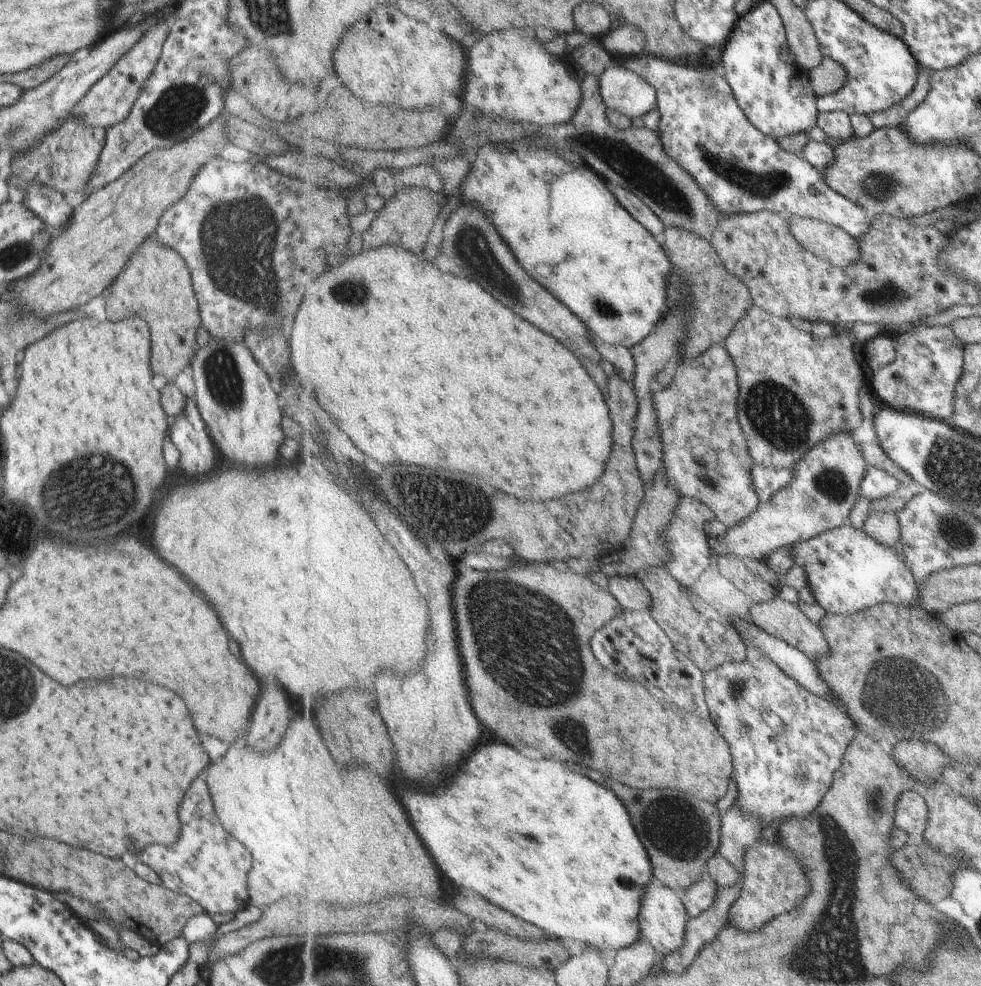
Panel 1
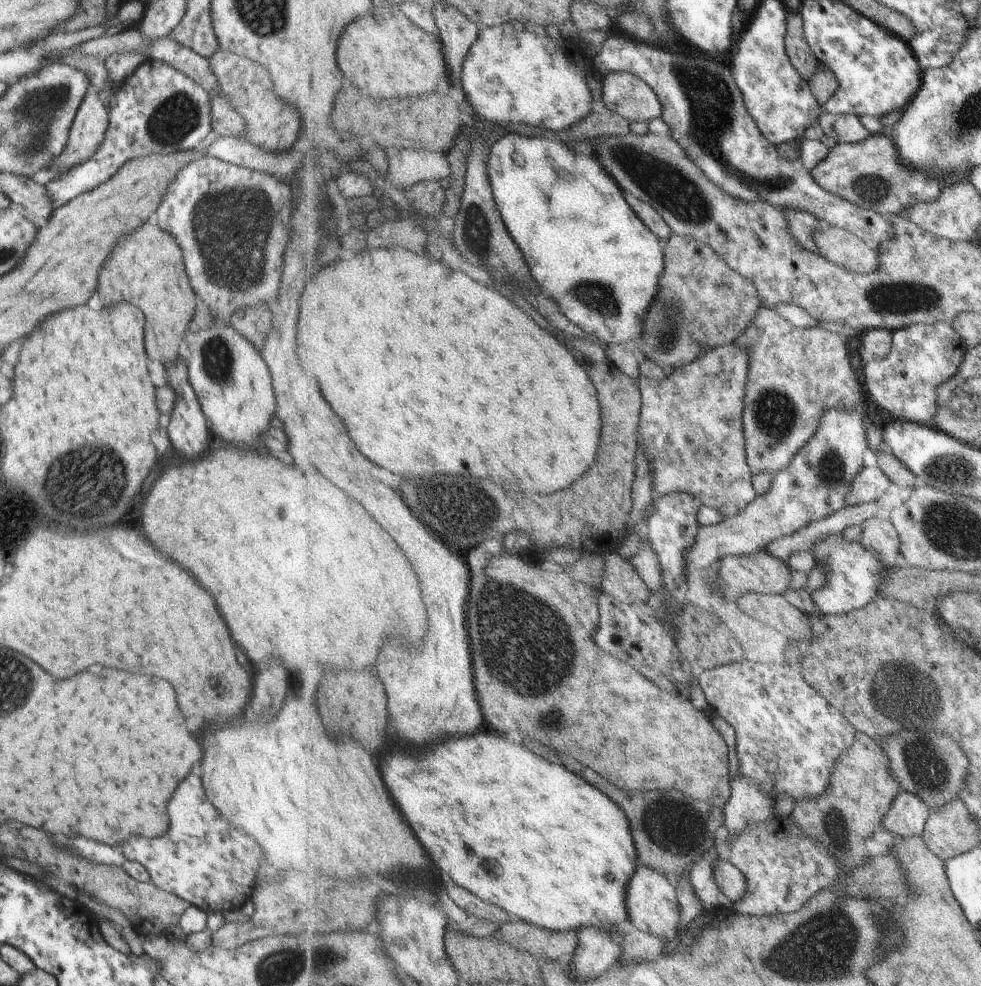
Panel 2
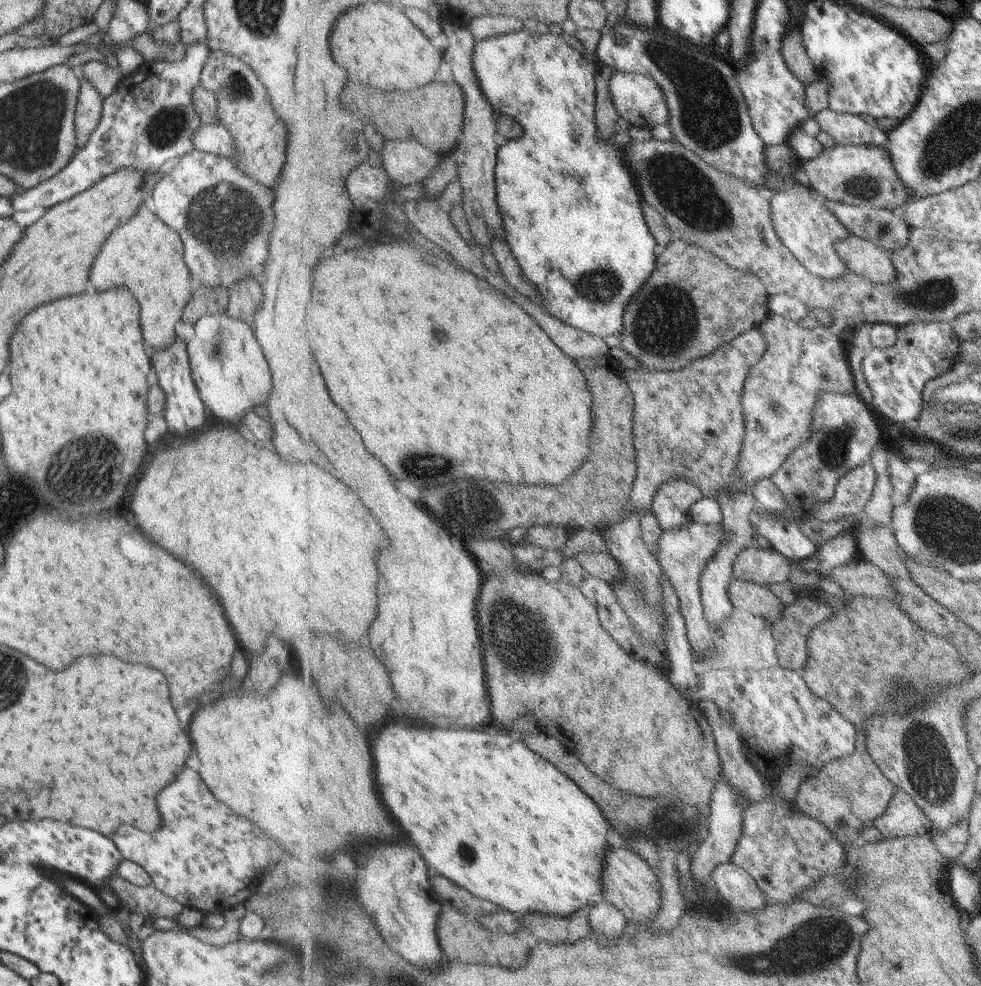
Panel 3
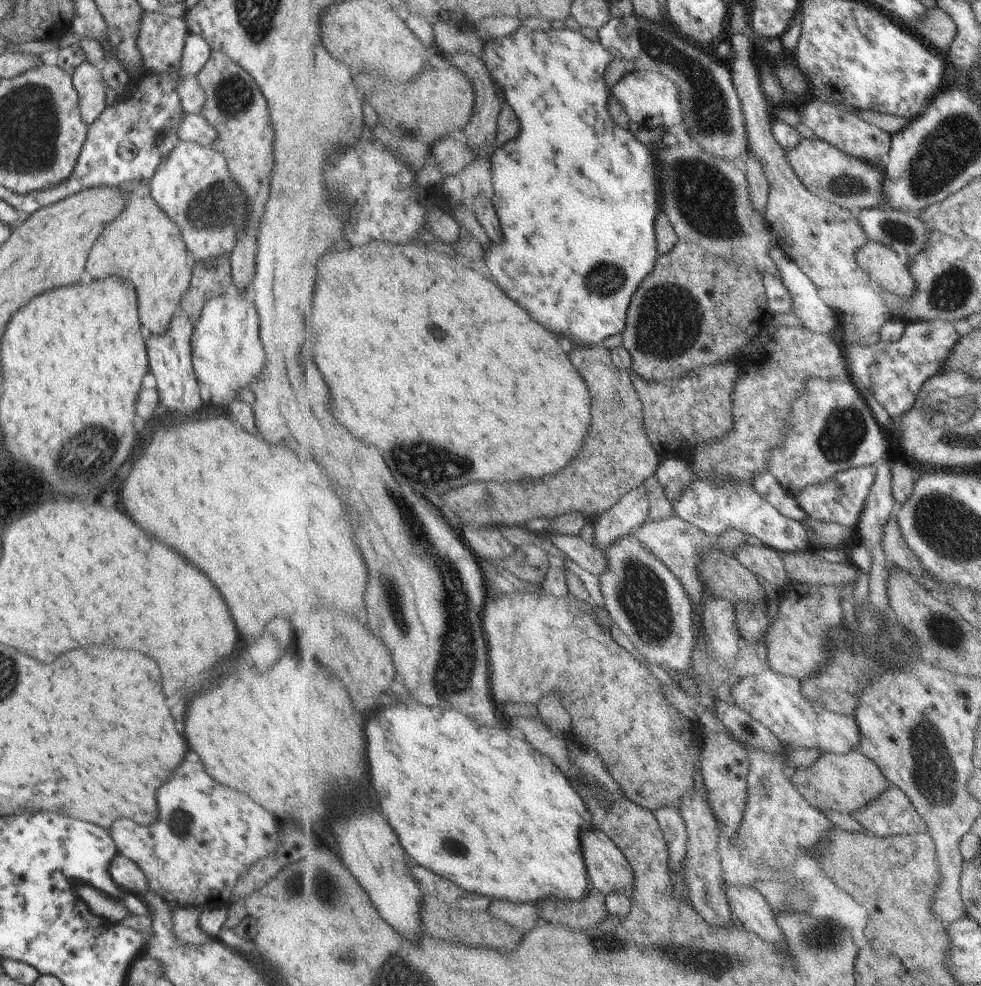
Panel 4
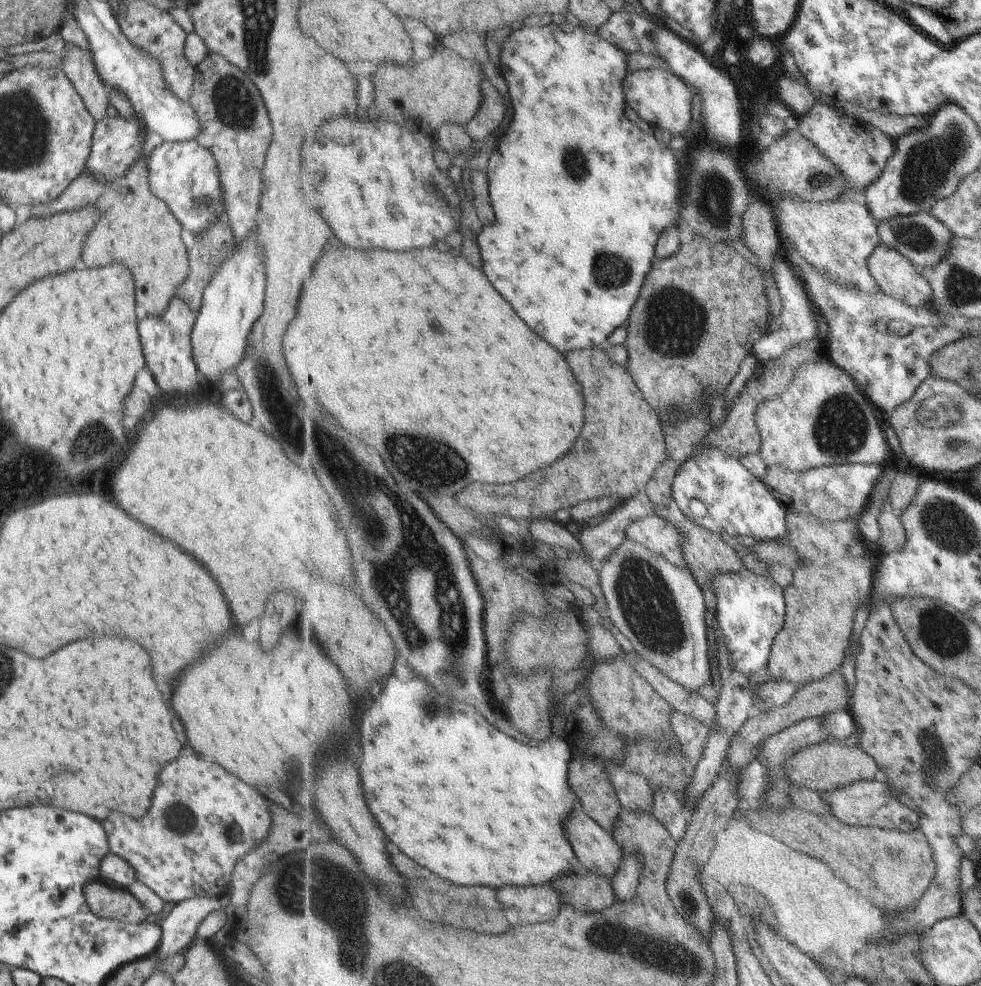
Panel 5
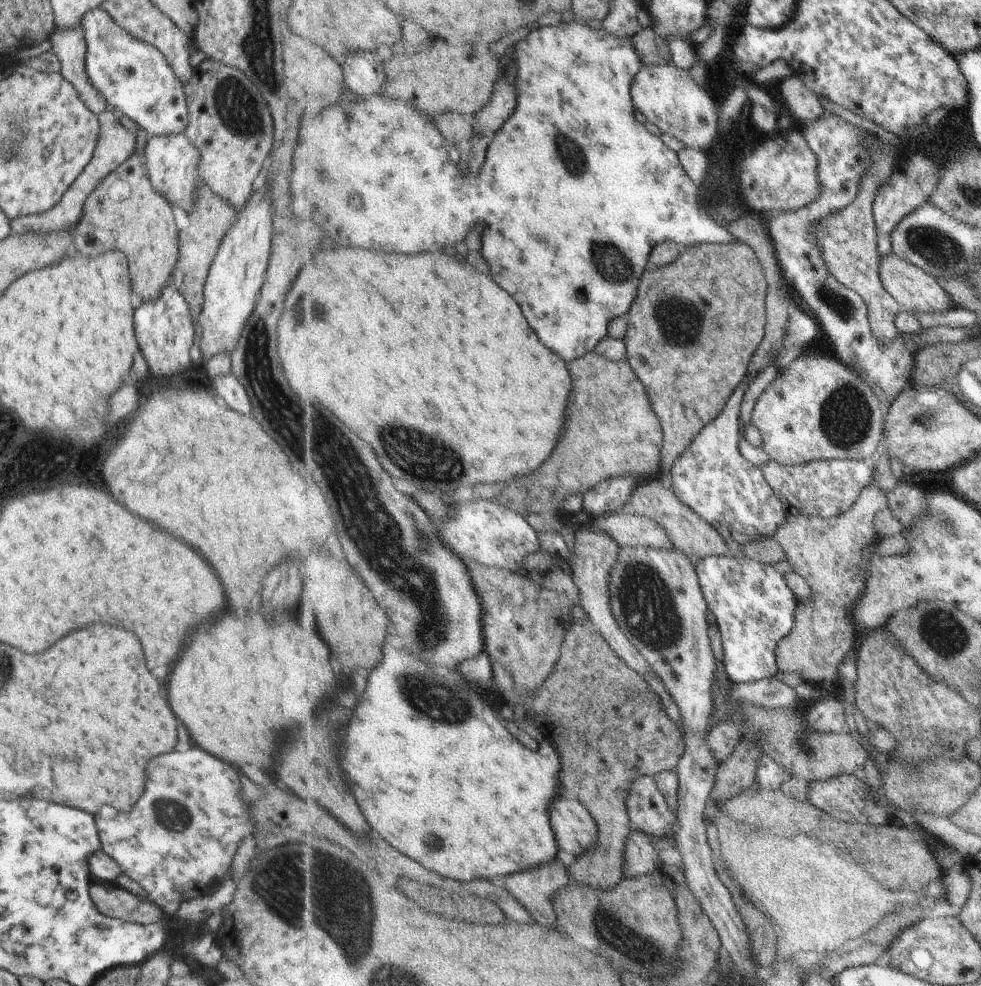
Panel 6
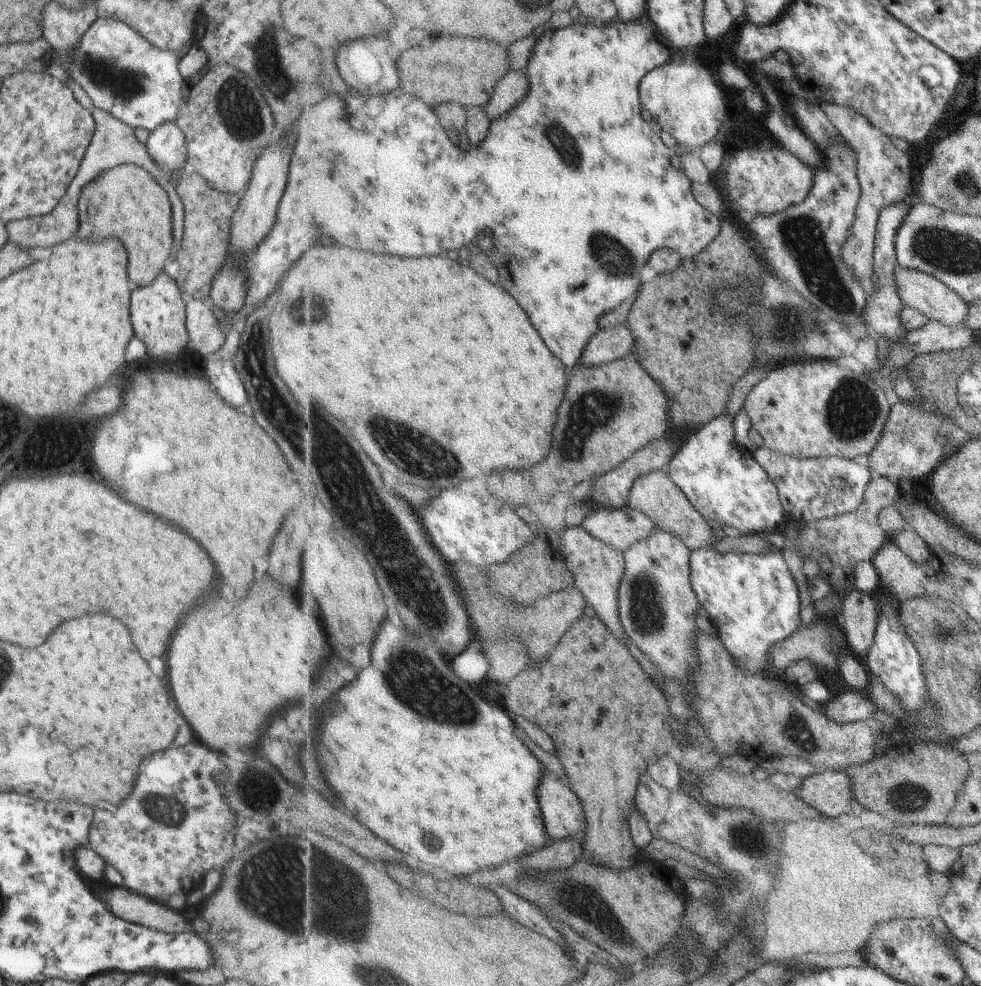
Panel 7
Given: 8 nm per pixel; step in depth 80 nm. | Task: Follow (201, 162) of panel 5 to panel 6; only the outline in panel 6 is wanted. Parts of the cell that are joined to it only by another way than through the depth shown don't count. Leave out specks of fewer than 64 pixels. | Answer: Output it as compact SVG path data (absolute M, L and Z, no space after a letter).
M182 133L148 137L143 148L143 166L155 192L185 213L193 208L197 188L204 187L197 172L199 154Z

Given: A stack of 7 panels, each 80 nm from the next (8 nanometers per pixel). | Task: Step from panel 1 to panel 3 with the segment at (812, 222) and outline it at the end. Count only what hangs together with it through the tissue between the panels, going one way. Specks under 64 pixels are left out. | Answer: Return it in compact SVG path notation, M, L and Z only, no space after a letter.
M856 235L847 236L835 244L836 254L849 266L849 269L873 283L897 280L897 268L893 256L886 249Z

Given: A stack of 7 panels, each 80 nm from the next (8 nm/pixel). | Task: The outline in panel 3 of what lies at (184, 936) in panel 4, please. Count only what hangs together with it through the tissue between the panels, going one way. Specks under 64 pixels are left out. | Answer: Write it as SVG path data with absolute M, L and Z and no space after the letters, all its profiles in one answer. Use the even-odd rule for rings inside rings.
M243 905L239 908L231 908L231 910L225 910L222 912L224 918L224 926L215 927L205 926L204 924L200 926L195 926L195 928L185 928L184 931L188 932L191 938L199 940L201 944L207 944L215 948L221 948L225 944L231 942L238 942L242 940L241 934L239 934L239 924L240 920L245 912ZM233 912L233 914L229 914Z

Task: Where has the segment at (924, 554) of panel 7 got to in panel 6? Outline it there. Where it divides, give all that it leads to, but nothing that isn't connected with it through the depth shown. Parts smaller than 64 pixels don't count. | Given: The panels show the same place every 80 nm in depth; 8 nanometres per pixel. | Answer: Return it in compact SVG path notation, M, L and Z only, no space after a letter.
M876 478L863 490L858 502L847 512L833 518L789 515L786 524L773 537L788 555L793 571L811 584L813 596L799 600L795 628L787 638L777 642L774 650L778 676L798 672L808 683L828 686L839 681L840 667L845 654L857 648L859 636L853 626L853 608L865 594L868 578L863 572L863 550L890 556L903 555L911 546L904 532L901 536L879 537L875 518L889 505L889 491L878 487Z

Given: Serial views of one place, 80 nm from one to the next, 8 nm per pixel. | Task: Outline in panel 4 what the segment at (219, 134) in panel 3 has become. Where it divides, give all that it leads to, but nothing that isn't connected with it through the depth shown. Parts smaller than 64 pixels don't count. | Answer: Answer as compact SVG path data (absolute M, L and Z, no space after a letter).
M182 112L177 127L177 136L181 142L190 142L198 144L200 147L213 148L218 132L203 117Z

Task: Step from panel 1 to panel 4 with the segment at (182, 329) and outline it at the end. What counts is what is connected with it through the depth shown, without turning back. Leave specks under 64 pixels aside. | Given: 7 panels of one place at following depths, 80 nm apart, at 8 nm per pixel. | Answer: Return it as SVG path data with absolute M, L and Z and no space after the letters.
M129 186L125 188L126 197L128 202L126 203L126 208L120 212L117 218L113 219L101 232L100 235L95 239L93 246L90 248L86 258L86 266L84 278L87 280L97 280L97 279L106 279L107 276L111 277L122 277L124 281L130 282L133 285L134 293L136 294L136 305L138 308L138 319L140 320L141 328L145 334L151 335L161 335L168 329L169 321L172 319L172 316L179 309L180 300L185 296L185 293L189 290L190 280L193 276L193 266L194 260L191 260L192 256L190 255L187 258L187 251L185 245L183 244L179 229L174 222L171 222L167 215L157 208L157 205L154 204L150 196L150 190L145 186L140 186L137 188L130 188Z

